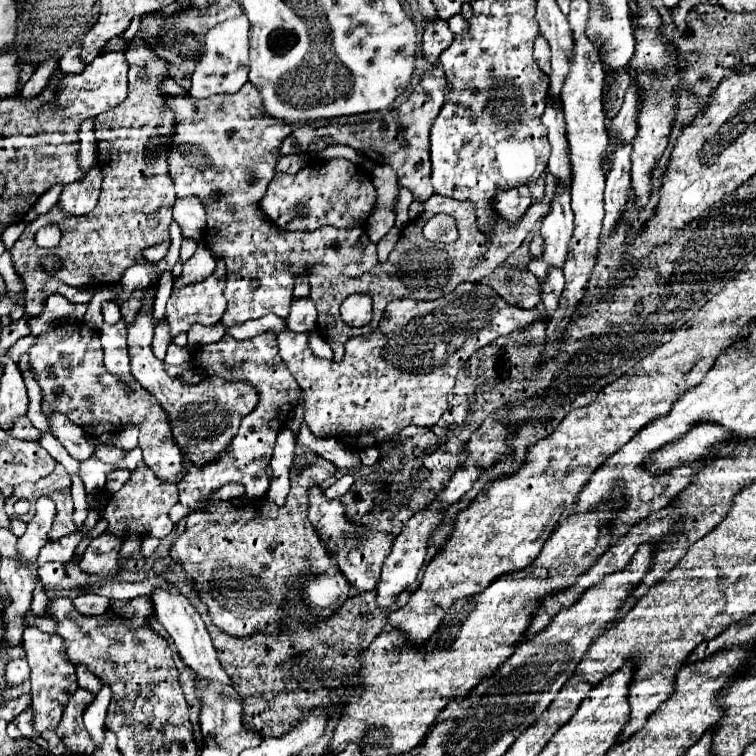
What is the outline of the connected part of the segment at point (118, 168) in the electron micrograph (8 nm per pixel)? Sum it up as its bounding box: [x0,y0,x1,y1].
[10,39,176,315]

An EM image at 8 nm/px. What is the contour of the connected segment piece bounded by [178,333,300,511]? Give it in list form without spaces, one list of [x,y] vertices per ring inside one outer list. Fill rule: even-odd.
[[[266,333],[266,335],[246,339],[246,341],[236,341],[234,337],[226,335],[226,337],[222,337],[222,341],[218,341],[214,345],[204,345],[202,349],[198,349],[194,353],[194,363],[198,369],[204,369],[208,377],[218,375],[218,377],[226,377],[230,381],[248,379],[258,389],[260,403],[254,409],[254,413],[242,418],[238,437],[234,437],[234,441],[230,443],[230,453],[226,453],[226,457],[222,457],[222,461],[216,461],[214,465],[206,465],[206,469],[194,469],[194,465],[190,465],[190,475],[186,475],[178,483],[180,503],[190,507],[192,511],[206,511],[210,495],[232,481],[242,483],[246,487],[248,497],[262,497],[270,485],[266,467],[270,465],[276,435],[278,435],[280,427],[286,423],[290,411],[300,401],[300,387],[294,381],[294,375],[288,371],[286,363],[282,361],[282,357],[278,353],[276,335]],[[224,361],[228,361],[232,365],[232,371],[222,365]]]

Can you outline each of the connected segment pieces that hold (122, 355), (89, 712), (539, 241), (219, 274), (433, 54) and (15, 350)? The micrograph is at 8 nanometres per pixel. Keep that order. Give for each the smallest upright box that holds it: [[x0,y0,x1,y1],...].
[[100,320,131,379],[84,685,110,749],[528,233,544,259],[166,259,226,339],[422,17,454,65],[8,335,37,363]]

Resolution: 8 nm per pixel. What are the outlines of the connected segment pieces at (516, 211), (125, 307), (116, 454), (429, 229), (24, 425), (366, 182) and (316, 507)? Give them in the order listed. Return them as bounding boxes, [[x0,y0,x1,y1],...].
[[494,185,532,225],[122,289,144,321],[94,445,126,465],[424,215,458,243],[8,417,42,441],[260,159,376,231],[308,487,394,593]]

